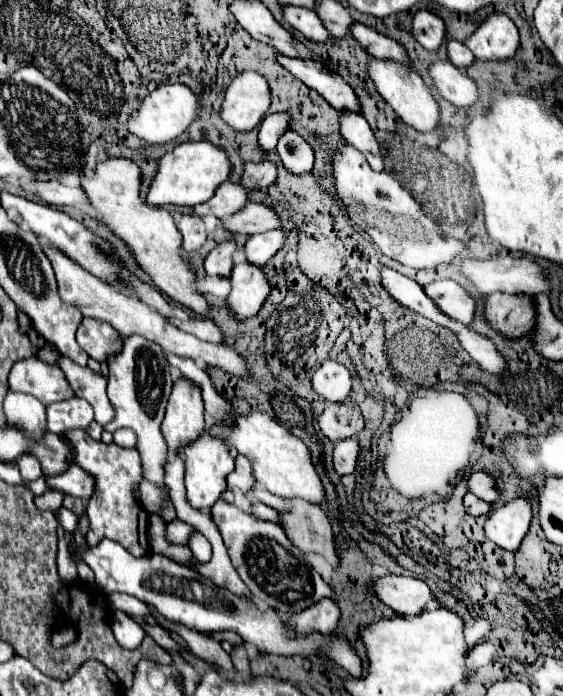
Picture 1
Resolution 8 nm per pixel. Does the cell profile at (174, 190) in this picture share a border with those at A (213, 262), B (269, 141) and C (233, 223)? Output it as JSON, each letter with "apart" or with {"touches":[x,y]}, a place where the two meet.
{"A":"apart","B":"apart","C":"apart"}

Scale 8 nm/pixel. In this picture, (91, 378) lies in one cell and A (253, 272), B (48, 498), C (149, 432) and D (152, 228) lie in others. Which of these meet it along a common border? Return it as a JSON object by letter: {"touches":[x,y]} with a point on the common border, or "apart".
{"A":"apart","B":"apart","C":{"touches":[110,402]},"D":"apart"}

